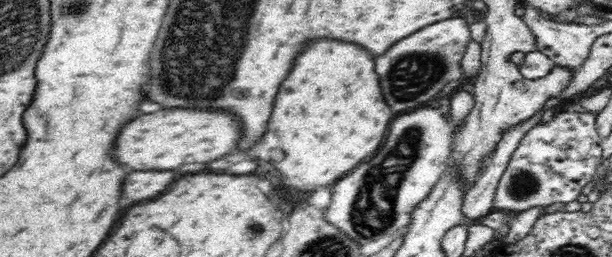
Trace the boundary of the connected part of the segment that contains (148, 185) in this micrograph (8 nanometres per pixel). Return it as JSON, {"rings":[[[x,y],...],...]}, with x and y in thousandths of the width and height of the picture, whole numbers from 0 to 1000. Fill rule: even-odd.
{"rings":[[[270,658],[217,665],[201,720],[201,767],[208,767],[211,790],[247,774],[263,743],[270,743],[283,704],[286,704],[286,665],[270,665]]]}

